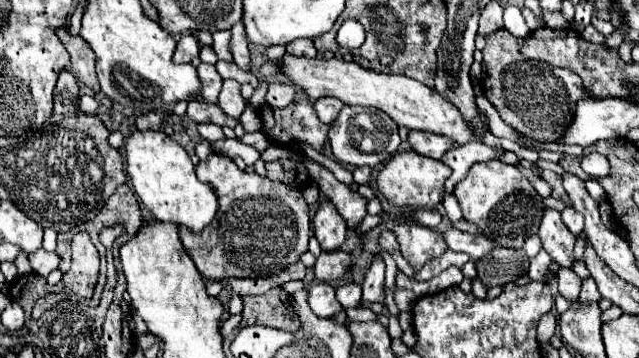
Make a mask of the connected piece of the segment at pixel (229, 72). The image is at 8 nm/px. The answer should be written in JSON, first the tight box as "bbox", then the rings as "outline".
{"bbox":[215,60,259,88],"outline":[[[219,60],[219,62],[215,64],[215,68],[217,68],[217,72],[219,72],[223,78],[233,78],[233,80],[237,80],[239,84],[249,82],[253,88],[257,88],[257,86],[259,86],[259,78],[257,78],[255,74],[251,74],[251,72],[241,70],[235,62],[233,62],[233,64],[227,64],[227,62]]]}

